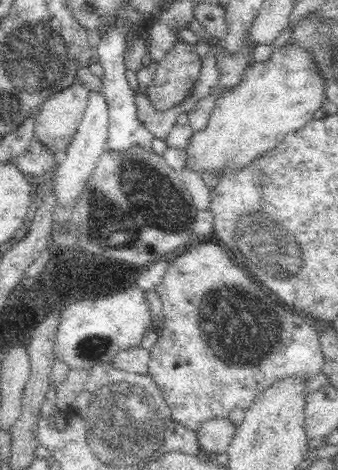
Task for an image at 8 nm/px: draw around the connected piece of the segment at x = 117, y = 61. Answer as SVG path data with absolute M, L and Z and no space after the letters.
M111 24L106 25L105 31L100 35L100 43L94 53L103 67L103 94L108 105L108 138L107 151L124 153L134 146L141 146L145 150L152 147L152 141L157 139L148 129L141 123L139 118L139 110L136 107L134 92L131 90L127 78L125 78L124 53L129 44L130 38L135 31L125 24L120 28Z

